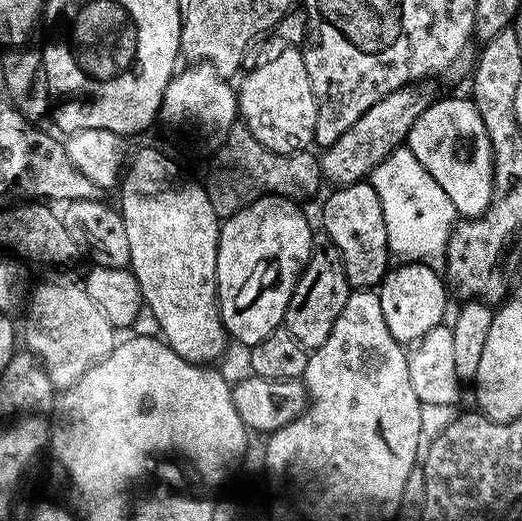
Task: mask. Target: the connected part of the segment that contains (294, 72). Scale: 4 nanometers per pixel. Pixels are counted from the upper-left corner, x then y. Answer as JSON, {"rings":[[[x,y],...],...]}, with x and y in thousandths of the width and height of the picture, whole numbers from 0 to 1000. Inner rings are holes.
{"rings":[[[569,90],[540,96],[517,117],[489,127],[469,150],[460,150],[454,213],[460,230],[504,282],[529,294],[575,294],[602,276],[603,182],[596,175],[596,152],[588,152],[582,100]]]}

